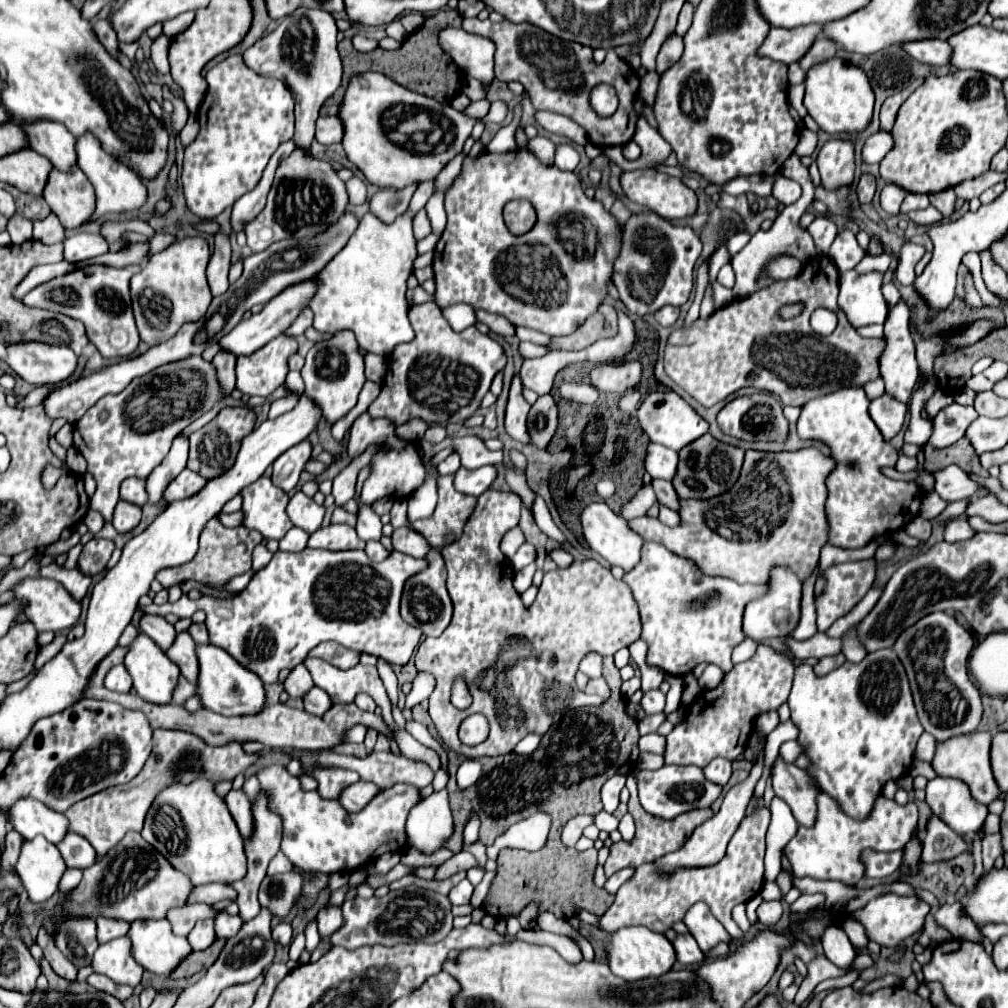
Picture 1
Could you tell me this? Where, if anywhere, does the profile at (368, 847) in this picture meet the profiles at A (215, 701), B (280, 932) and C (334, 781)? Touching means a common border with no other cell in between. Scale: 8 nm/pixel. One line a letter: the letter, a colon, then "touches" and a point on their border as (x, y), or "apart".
A: apart
B: apart
C: touches (325, 798)

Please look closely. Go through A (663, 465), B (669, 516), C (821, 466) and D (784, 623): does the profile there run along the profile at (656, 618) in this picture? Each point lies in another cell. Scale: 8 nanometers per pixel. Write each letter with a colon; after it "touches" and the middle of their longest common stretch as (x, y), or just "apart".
A: apart
B: apart
C: touches (702, 570)
D: touches (745, 606)

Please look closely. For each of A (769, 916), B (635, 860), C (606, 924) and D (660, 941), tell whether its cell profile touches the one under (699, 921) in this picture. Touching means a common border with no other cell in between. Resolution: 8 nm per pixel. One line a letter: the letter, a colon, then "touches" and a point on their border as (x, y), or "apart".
A: apart
B: apart
C: touches (713, 915)
D: apart

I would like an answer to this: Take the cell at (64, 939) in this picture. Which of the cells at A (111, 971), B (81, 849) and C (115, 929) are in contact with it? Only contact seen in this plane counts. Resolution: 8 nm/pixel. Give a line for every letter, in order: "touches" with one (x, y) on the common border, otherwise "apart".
A: touches (93, 954)
B: apart
C: touches (95, 934)

